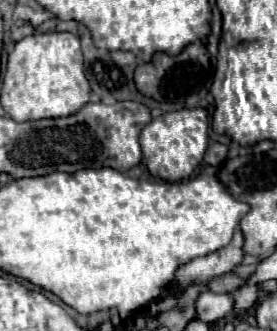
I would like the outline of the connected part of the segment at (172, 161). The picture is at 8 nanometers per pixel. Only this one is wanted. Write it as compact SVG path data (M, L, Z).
M183 108L175 112L167 112L155 120L151 120L139 136L141 150L143 150L143 162L151 176L163 178L167 182L177 182L193 174L193 170L201 164L203 154L209 144L207 136L209 120L205 108Z

